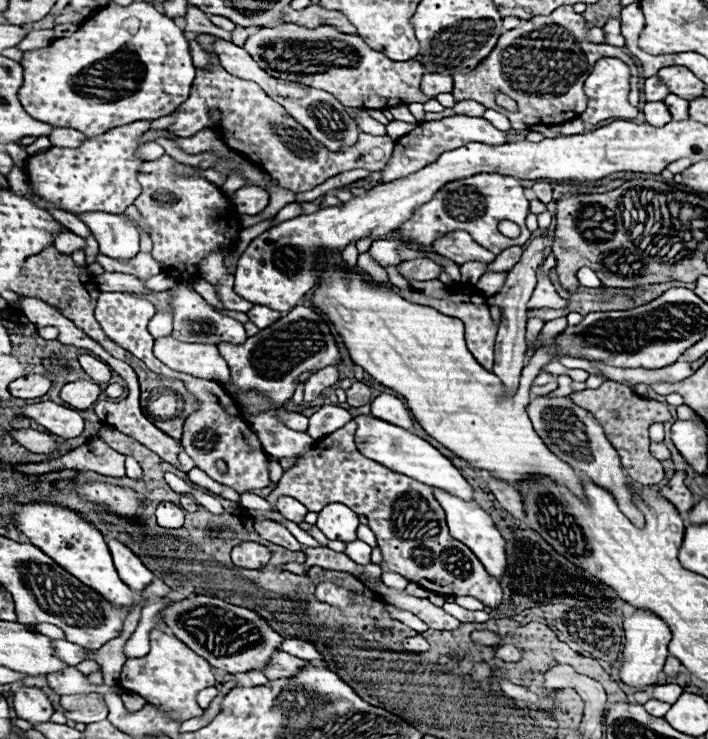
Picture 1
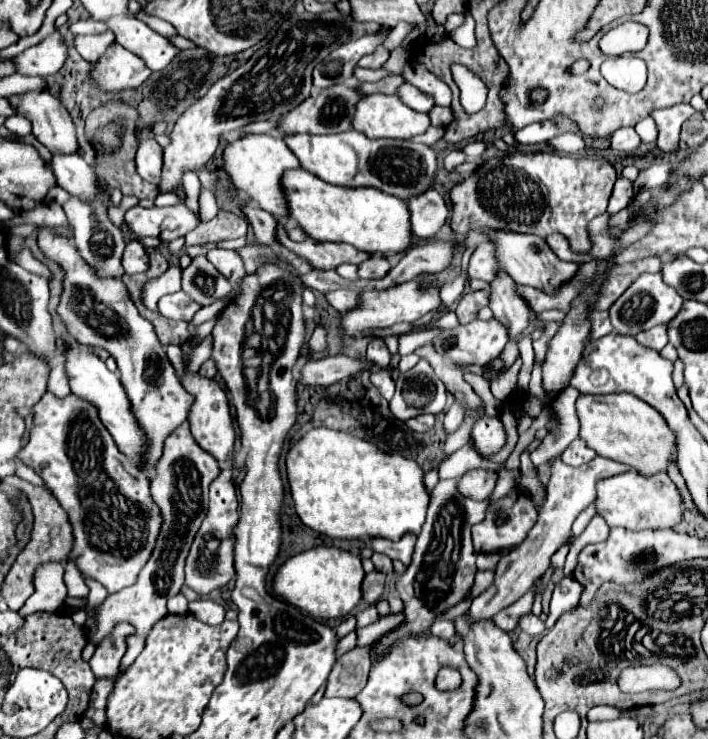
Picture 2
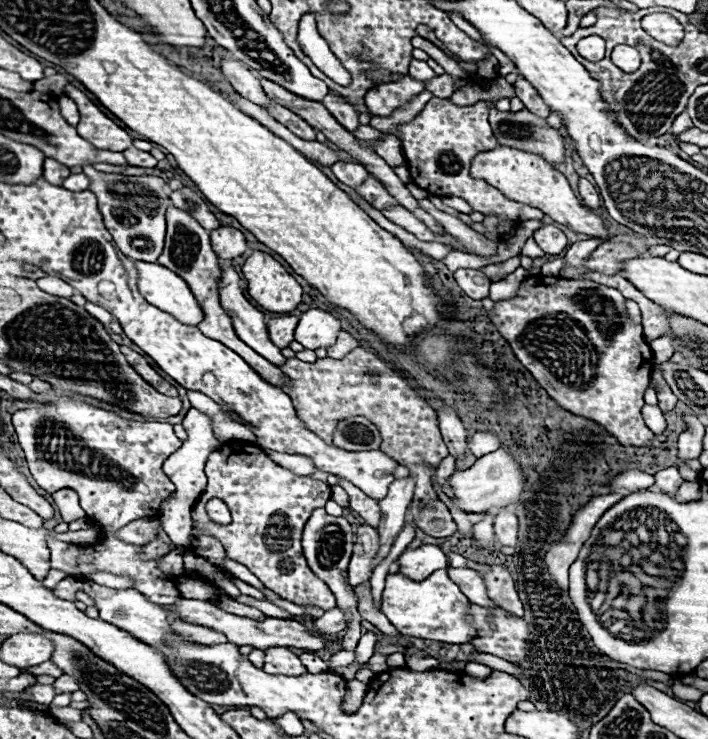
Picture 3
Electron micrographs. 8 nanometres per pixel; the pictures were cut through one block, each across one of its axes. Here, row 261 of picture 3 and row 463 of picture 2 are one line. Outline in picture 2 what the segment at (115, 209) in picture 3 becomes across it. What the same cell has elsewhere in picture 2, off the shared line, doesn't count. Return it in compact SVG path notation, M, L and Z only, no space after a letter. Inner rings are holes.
M40 228L38 246L66 272L58 316L64 322L68 334L92 348L100 344L118 364L120 382L130 398L132 414L136 414L136 422L140 422L140 426L144 426L144 432L148 434L148 462L152 462L152 466L144 462L144 466L140 468L148 474L148 478L152 478L156 462L160 460L160 454L164 450L166 436L172 434L172 430L176 430L176 426L180 426L188 418L192 396L182 388L164 346L154 334L154 326L138 314L122 280L96 278L94 270L78 258L74 244L62 236L56 236L56 232L48 228Z

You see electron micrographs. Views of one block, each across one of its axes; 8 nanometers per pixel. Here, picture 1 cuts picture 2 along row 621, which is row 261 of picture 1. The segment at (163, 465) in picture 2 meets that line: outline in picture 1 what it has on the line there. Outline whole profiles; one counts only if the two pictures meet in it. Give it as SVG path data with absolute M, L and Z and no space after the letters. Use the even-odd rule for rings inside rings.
M98 252L96 262L102 264L106 272L122 272L122 274L132 274L136 278L150 278L150 276L164 272L160 262L156 262L150 252L138 252L130 260L116 260L116 258L110 258Z

